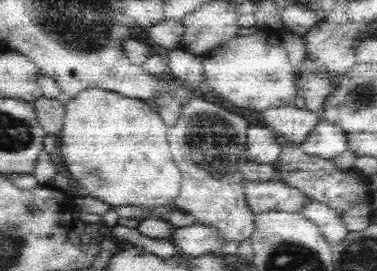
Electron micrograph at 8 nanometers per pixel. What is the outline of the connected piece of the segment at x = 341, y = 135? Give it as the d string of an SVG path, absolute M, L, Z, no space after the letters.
M321 120L311 135L300 145L301 150L311 157L332 160L351 152L347 135L334 124Z

